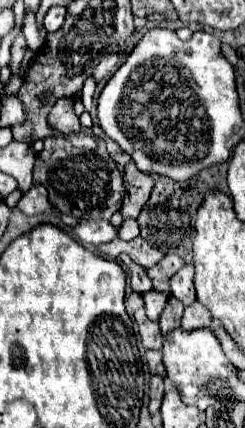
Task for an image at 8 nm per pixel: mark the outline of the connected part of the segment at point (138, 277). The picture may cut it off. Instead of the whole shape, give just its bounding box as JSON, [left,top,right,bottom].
[119,255,153,293]

